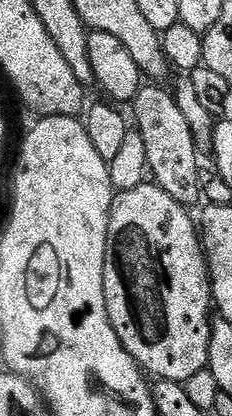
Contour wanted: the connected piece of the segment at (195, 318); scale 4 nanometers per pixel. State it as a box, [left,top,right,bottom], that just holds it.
[104,182,214,385]

